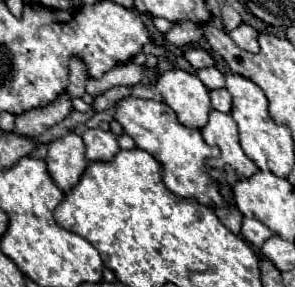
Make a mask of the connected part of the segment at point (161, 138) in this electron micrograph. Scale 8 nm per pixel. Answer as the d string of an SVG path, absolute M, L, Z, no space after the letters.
M123 98L121 102L117 102L117 120L123 126L125 134L135 140L137 148L149 152L161 164L161 178L173 194L193 198L205 206L227 206L227 200L219 194L219 188L205 174L203 164L205 158L219 156L219 150L205 144L199 130L183 126L167 104L139 98Z

